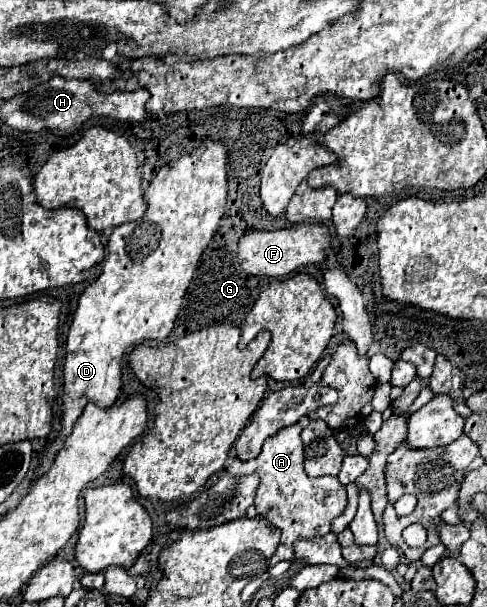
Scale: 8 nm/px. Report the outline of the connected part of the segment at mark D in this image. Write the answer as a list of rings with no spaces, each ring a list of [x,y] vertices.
[[[203,139],[193,151],[181,155],[179,159],[167,163],[159,169],[155,179],[145,191],[145,199],[149,203],[147,213],[135,221],[125,223],[113,229],[107,243],[107,257],[103,261],[103,271],[99,277],[83,291],[79,297],[79,307],[75,311],[73,323],[67,335],[67,355],[65,355],[65,369],[63,369],[63,427],[59,437],[53,441],[49,453],[43,457],[37,475],[47,473],[53,463],[55,453],[61,449],[65,437],[71,435],[71,429],[77,417],[83,413],[87,401],[97,403],[99,407],[109,407],[119,397],[119,369],[123,363],[125,353],[147,339],[165,339],[177,319],[181,309],[185,291],[193,279],[197,263],[201,259],[203,249],[209,245],[213,235],[219,229],[221,217],[227,205],[227,177],[225,177],[225,163],[227,163],[227,147],[221,141]]]

